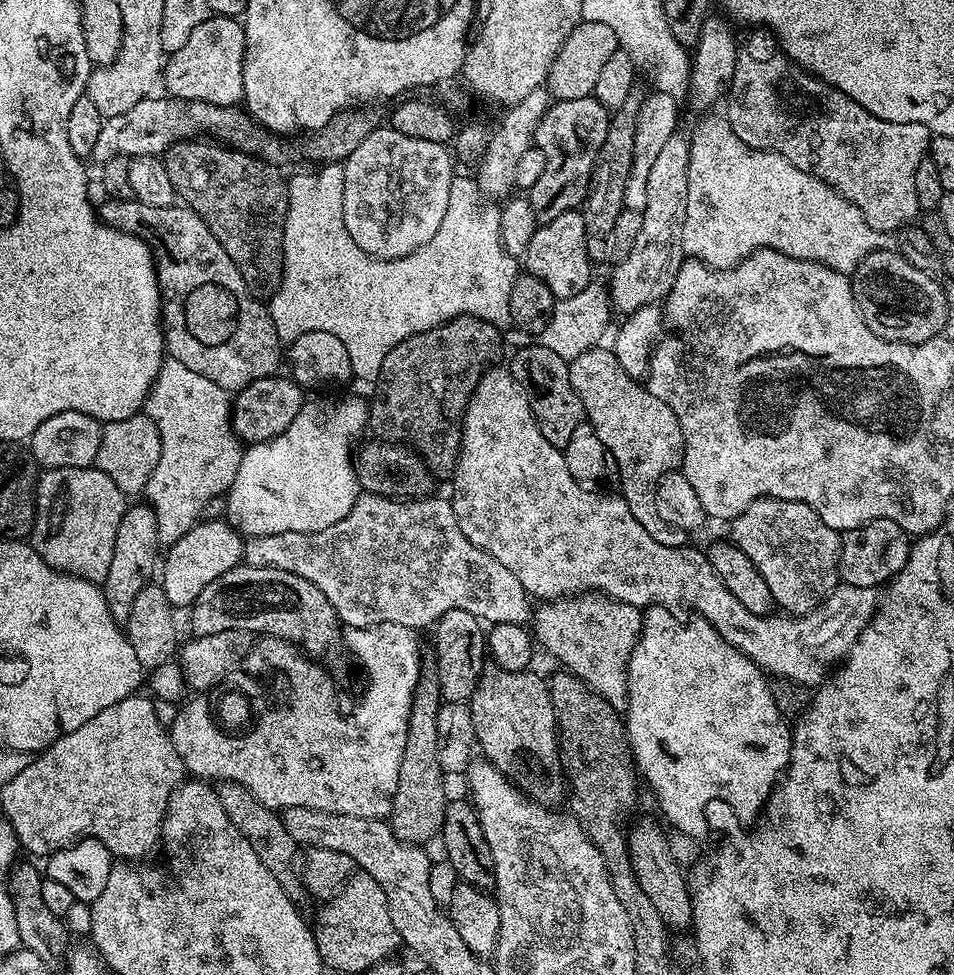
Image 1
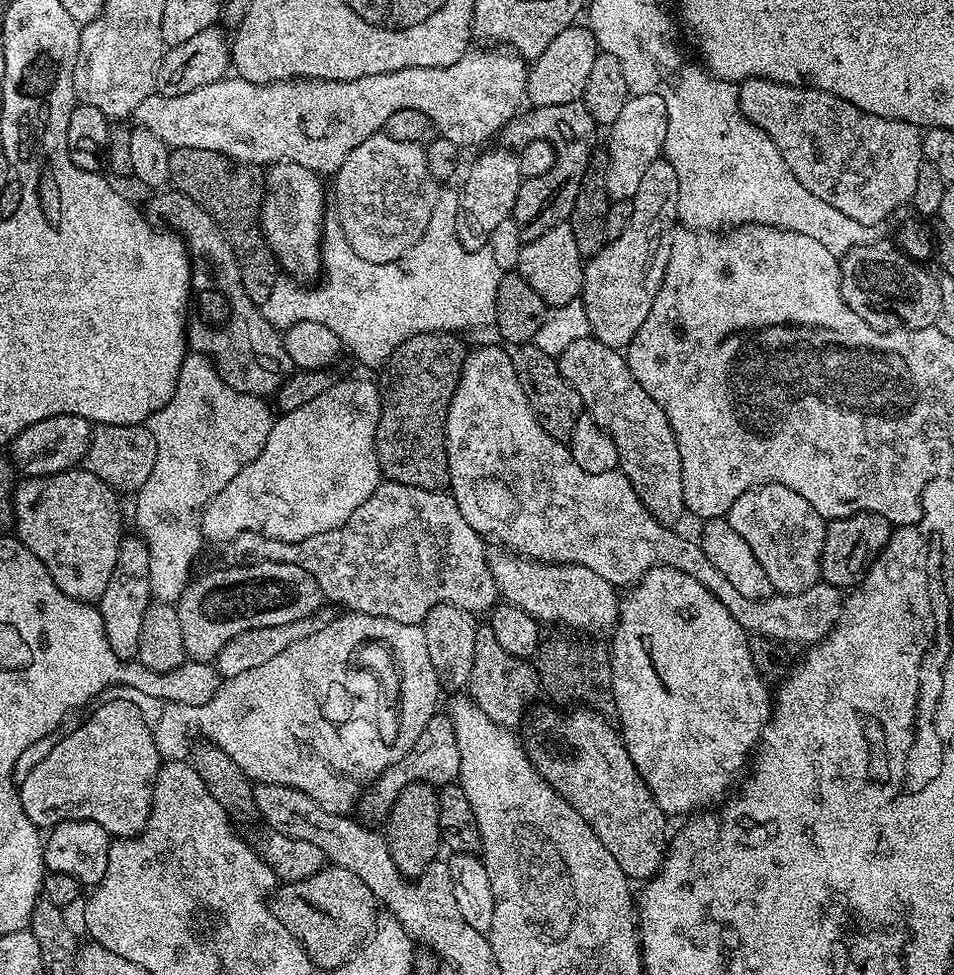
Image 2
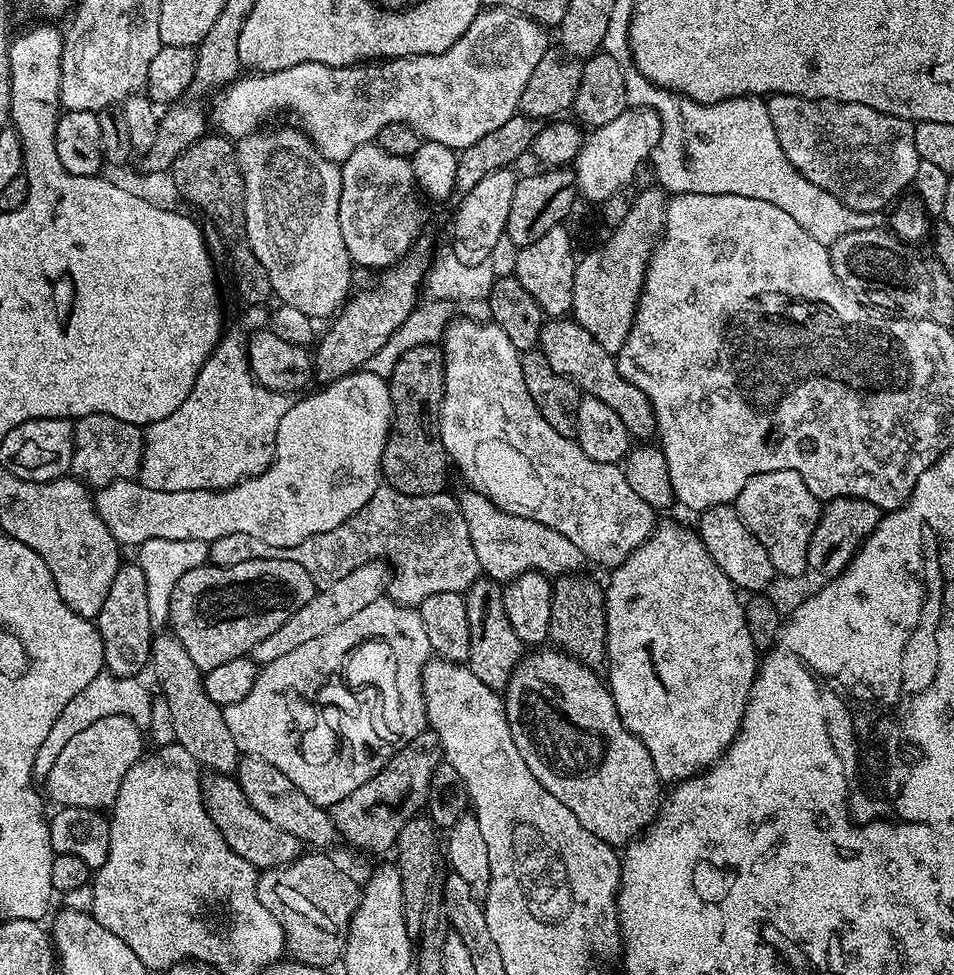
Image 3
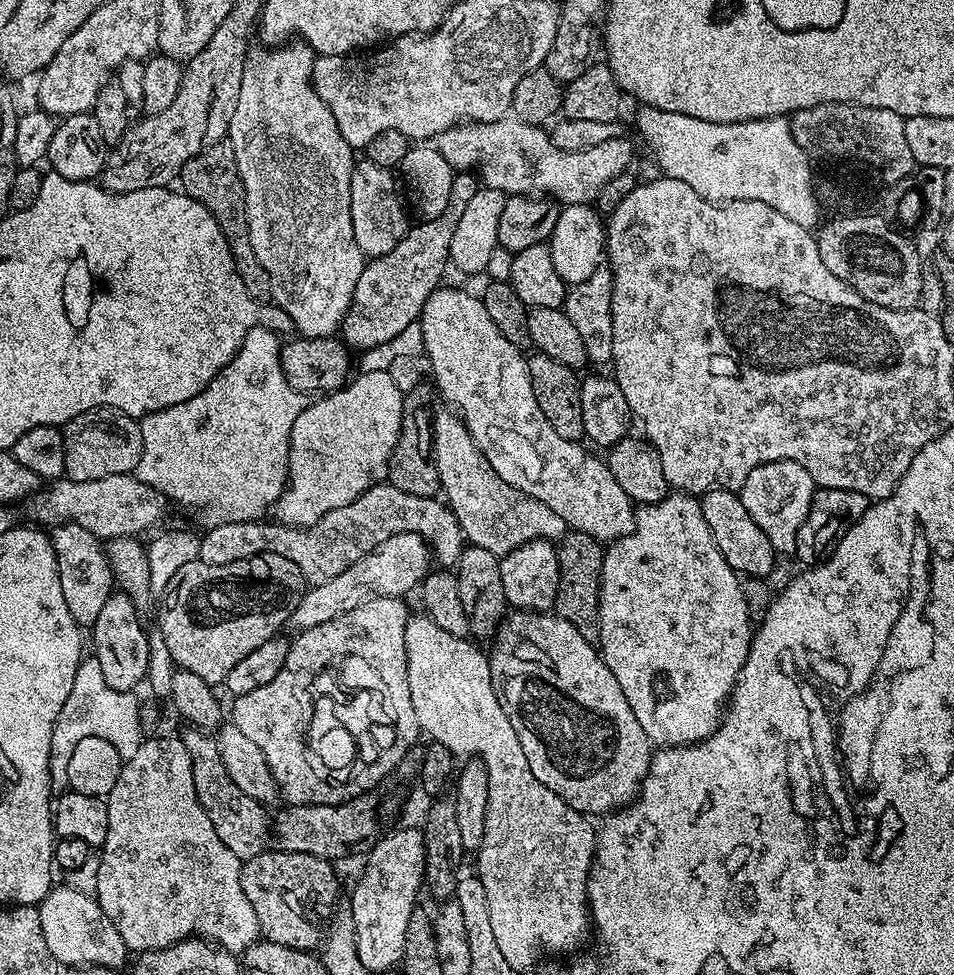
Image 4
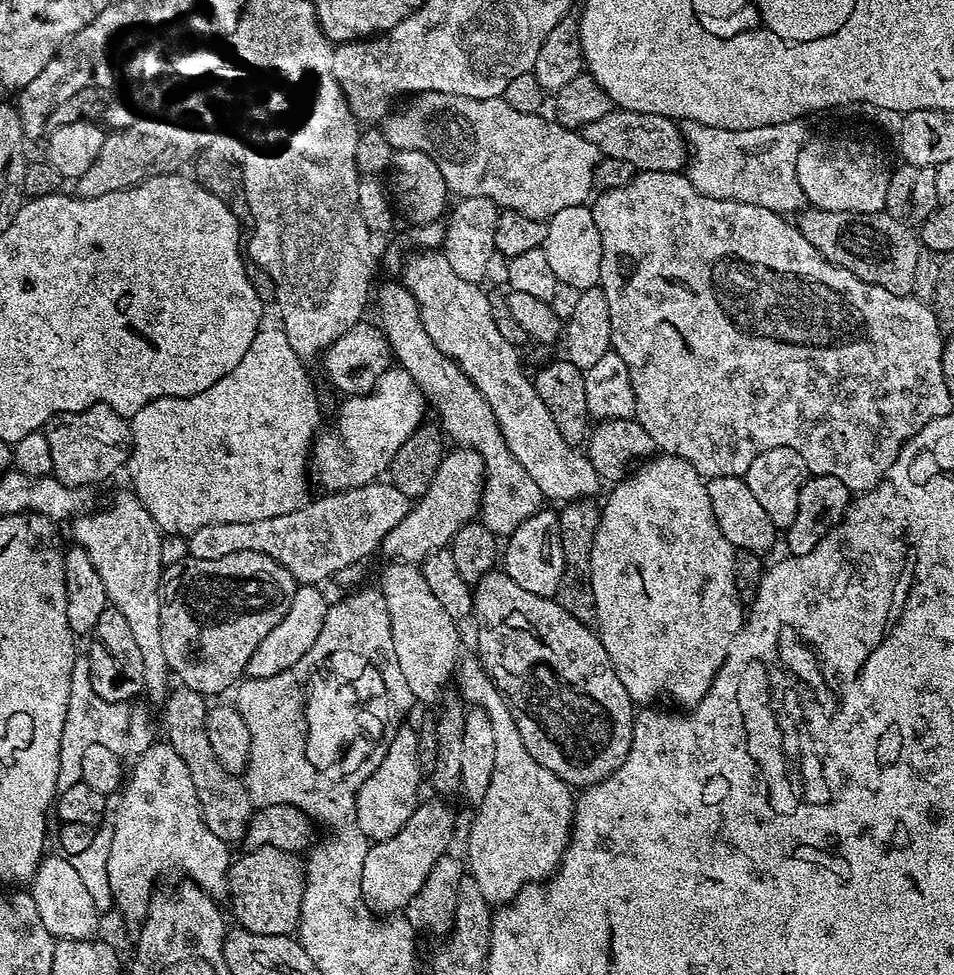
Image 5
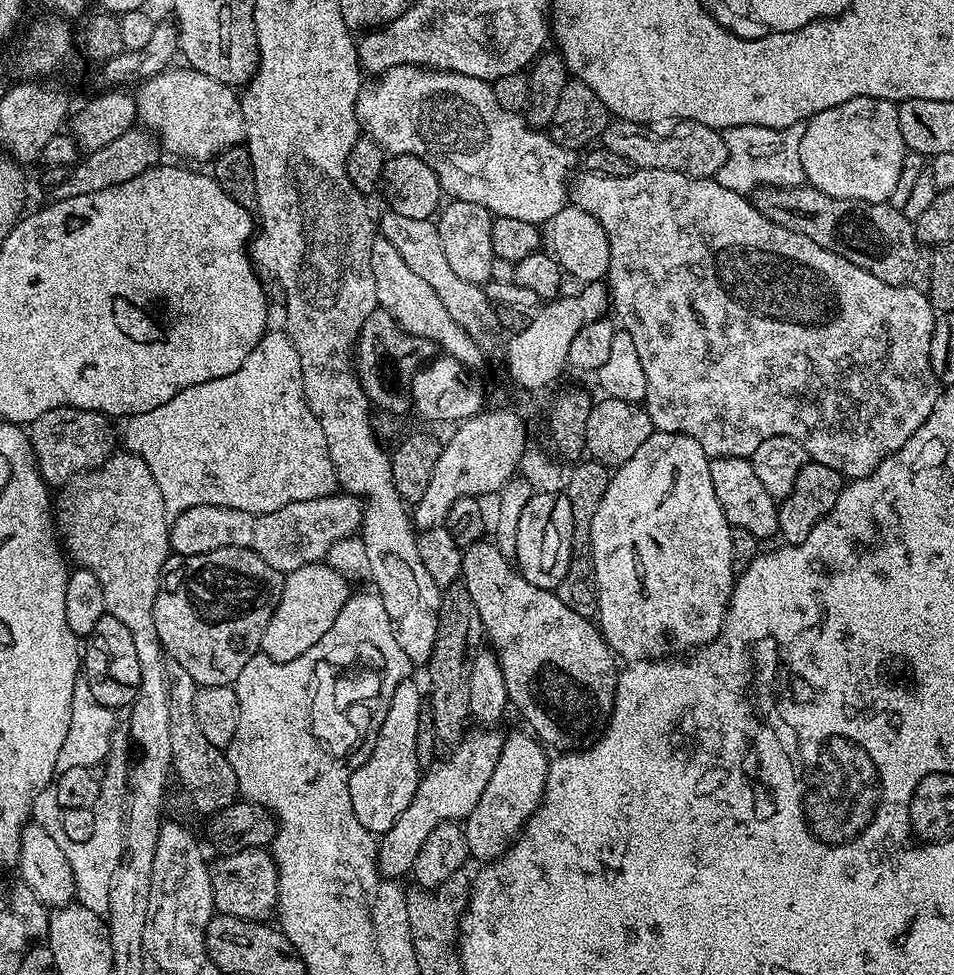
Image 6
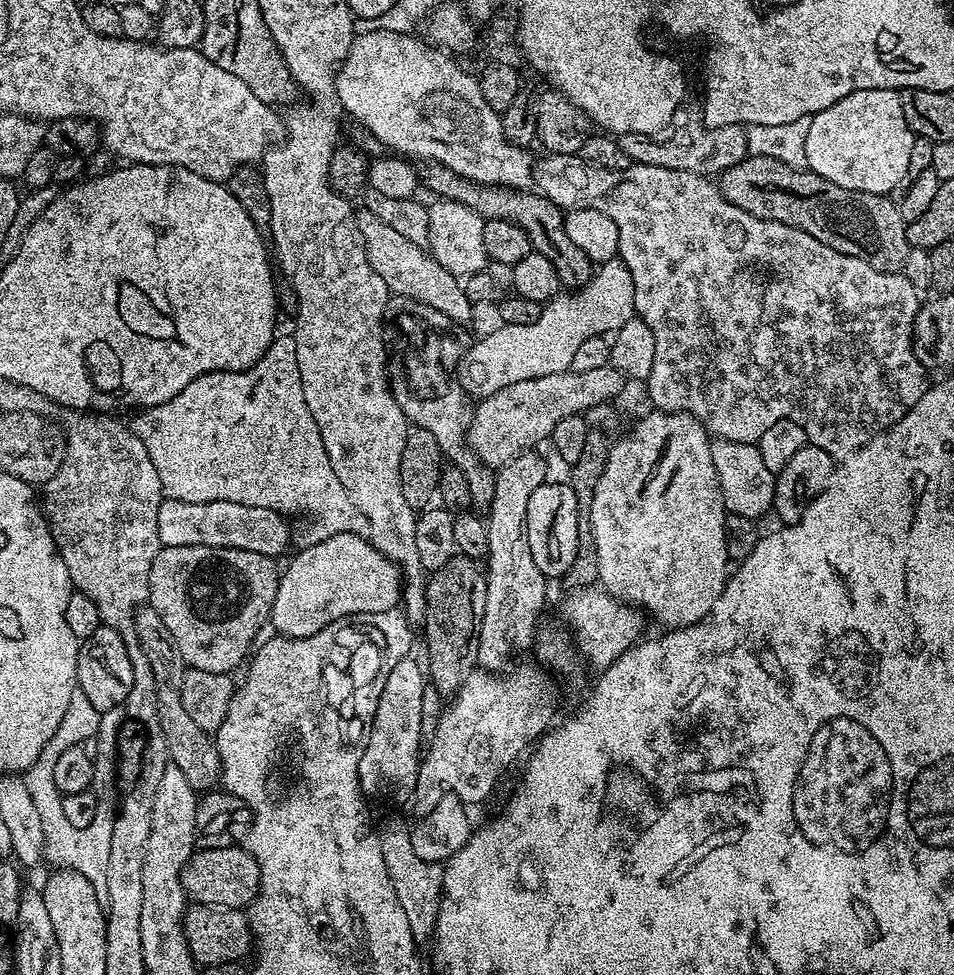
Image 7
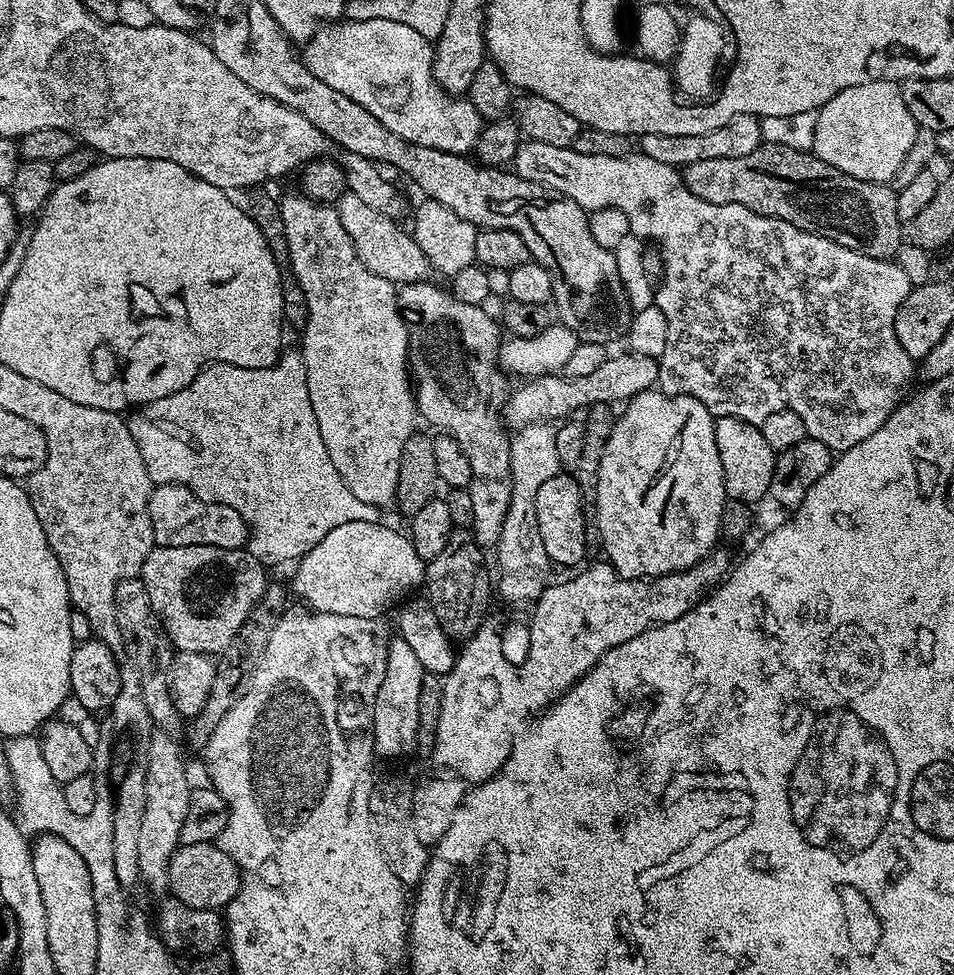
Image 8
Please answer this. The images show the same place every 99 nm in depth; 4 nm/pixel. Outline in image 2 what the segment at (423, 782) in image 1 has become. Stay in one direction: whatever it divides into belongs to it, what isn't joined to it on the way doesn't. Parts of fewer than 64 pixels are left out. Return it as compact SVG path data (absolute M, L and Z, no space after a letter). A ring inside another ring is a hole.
M411 784L402 790L387 814L386 839L390 858L403 876L415 878L432 865L433 860L441 855L442 843L439 828L439 798L437 789L431 784Z

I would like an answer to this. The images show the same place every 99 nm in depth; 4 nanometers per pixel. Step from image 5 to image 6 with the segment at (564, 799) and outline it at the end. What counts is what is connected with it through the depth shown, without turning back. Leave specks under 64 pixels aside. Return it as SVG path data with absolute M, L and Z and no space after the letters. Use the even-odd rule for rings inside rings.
M512 732L504 736L502 754L498 754L498 766L494 766L494 774L490 774L490 782L486 790L482 790L482 798L478 798L478 806L474 806L463 825L473 861L491 862L503 856L508 851L508 845L524 831L528 819L540 808L550 756L535 736L524 732Z

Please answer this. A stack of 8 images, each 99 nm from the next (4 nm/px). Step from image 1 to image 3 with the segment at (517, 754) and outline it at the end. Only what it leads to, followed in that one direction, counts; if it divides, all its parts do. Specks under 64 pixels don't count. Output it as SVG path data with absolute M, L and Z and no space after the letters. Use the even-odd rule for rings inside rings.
M481 578L469 586L463 597L466 602L466 622L470 622L470 650L466 661L468 669L478 674L486 686L503 690L508 686L508 679L512 677L516 663L522 658L520 639L506 618L504 588L495 580Z

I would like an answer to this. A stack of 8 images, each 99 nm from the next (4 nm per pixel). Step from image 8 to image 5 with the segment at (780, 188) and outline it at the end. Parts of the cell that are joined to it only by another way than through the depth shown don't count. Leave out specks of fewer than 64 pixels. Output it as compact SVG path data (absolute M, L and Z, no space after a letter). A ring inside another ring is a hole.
M808 206L795 217L794 223L802 238L806 238L806 242L810 242L810 246L814 246L814 250L831 264L850 270L850 274L858 274L862 282L890 290L890 294L912 295L914 270L918 266L922 245L917 233L903 219L889 216L885 211L862 214Z

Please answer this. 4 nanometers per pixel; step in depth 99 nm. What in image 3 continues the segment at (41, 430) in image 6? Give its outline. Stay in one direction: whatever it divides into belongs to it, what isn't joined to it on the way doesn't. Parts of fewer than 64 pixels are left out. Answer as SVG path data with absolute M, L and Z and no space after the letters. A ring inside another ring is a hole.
M90 414L75 421L72 430L71 475L75 479L99 490L110 482L139 477L144 457L144 432L141 425L122 422L110 414Z

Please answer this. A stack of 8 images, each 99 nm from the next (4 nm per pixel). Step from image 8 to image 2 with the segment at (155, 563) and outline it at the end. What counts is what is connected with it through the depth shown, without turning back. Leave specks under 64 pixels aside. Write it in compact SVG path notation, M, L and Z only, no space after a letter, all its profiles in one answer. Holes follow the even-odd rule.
M266 562L265 564L219 567L213 572L206 573L205 576L189 579L183 594L175 605L178 622L182 622L184 650L193 660L215 661L222 646L226 646L226 642L230 642L230 638L234 638L246 630L254 630L262 626L286 626L298 618L314 615L322 607L318 582L314 582L314 578L310 578L310 574L306 574L306 570L293 564Z

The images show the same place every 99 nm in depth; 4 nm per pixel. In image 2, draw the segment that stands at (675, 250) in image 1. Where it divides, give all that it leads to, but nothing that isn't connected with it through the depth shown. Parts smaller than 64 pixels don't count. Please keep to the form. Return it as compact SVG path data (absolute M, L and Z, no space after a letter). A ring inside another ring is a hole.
M663 158L650 162L638 185L638 194L632 196L630 203L632 218L628 227L618 238L608 241L597 256L587 257L584 266L582 301L591 335L617 350L627 349L634 334L638 334L638 326L646 322L670 262L670 246L680 218L678 174L674 174L674 166Z

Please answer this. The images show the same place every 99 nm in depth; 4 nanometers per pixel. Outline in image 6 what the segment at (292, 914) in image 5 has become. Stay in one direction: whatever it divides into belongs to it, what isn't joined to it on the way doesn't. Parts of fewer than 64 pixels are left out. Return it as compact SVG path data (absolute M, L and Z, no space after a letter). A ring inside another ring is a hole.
M251 848L250 850L238 850L219 857L217 864L211 865L212 889L214 890L214 902L216 912L222 916L233 916L243 920L254 920L264 922L276 911L278 902L278 870L276 863L268 848Z

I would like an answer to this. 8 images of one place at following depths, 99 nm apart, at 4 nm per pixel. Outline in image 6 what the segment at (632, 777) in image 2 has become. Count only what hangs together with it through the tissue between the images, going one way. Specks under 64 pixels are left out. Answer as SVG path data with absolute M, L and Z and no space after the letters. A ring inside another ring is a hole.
M482 539L463 549L463 553L460 571L462 588L470 594L470 602L474 602L474 607L478 609L478 618L482 618L487 643L495 653L505 678L509 705L520 711L521 718L529 724L527 727L531 735L545 749L575 749L579 745L576 743L584 739L587 741L595 728L596 731L603 729L612 715L616 701L617 657L608 647L599 627L589 617L574 614L574 610L570 610L570 606L566 606L555 591L526 582L513 561L499 552L496 543Z

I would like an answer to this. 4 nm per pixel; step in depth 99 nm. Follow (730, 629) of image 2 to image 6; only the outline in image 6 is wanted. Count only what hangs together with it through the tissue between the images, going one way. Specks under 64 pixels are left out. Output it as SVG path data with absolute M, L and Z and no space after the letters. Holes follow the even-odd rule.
M654 431L652 436L648 437L642 446L639 446L629 461L611 473L606 486L606 494L602 494L598 514L594 514L594 522L590 526L590 538L592 539L592 561L594 562L596 593L598 594L596 603L598 627L604 640L608 643L608 647L621 661L662 660L673 654L699 650L709 644L722 630L734 583L732 570L733 527L729 524L726 514L722 514L718 494L714 494L714 482L710 482L709 459L709 456L702 450L702 446L698 446L698 442L694 438L681 432Z

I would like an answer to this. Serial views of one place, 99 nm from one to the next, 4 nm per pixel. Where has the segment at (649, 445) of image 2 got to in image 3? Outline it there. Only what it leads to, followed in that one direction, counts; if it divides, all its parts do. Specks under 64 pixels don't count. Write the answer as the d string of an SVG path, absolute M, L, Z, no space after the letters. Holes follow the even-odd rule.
M548 318L545 319L540 331L540 342L538 350L554 366L558 374L562 374L571 384L575 384L581 393L598 398L610 406L622 418L629 437L638 438L637 441L644 442L656 436L656 419L654 410L642 390L626 378L616 365L616 357L611 352L602 350L594 338L590 338L590 330L586 330L572 318Z

